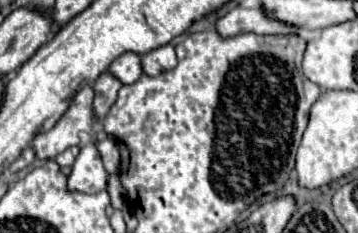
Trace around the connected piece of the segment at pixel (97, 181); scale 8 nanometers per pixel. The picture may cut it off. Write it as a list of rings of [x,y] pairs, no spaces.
[[[95,145],[81,147],[81,153],[77,155],[71,173],[67,177],[67,189],[95,195],[105,187],[107,187],[107,171],[103,169]]]

